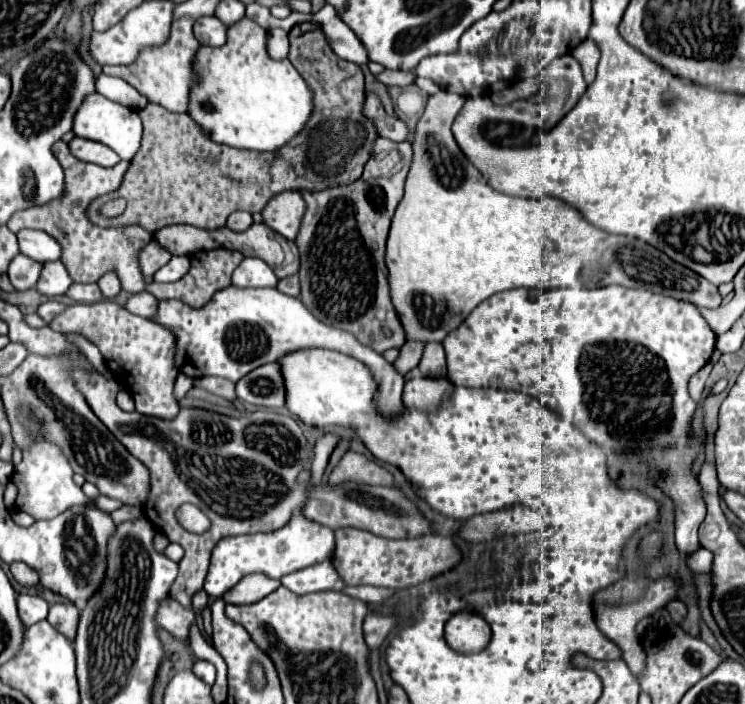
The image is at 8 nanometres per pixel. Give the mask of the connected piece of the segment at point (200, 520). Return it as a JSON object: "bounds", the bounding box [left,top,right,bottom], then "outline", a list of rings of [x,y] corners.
{"bounds":[175,503,211,535],"outline":[[[191,503],[179,505],[177,511],[175,511],[175,517],[177,517],[177,521],[179,521],[179,525],[183,529],[187,529],[191,533],[197,533],[197,535],[205,533],[209,529],[209,525],[211,525],[211,521]]]}

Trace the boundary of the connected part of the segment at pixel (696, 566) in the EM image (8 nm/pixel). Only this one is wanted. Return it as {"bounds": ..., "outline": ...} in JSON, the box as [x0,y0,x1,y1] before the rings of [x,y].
{"bounds":[685,547,713,573],"outline":[[[703,547],[685,557],[685,563],[693,573],[707,573],[711,567],[711,561],[713,561],[713,555]]]}

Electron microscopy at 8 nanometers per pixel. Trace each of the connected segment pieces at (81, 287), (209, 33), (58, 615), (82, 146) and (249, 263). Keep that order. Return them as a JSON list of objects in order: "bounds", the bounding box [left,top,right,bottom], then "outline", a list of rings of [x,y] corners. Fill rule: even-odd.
[{"bounds":[65,283,103,303],"outline":[[[73,283],[67,289],[65,297],[71,299],[73,303],[97,303],[103,299],[97,283]]]},{"bounds":[193,17,227,45],"outline":[[[199,17],[193,33],[201,45],[223,45],[227,39],[227,27],[217,17]]]},{"bounds":[47,603,79,641],"outline":[[[57,603],[49,609],[47,621],[69,641],[75,641],[77,635],[77,623],[79,623],[79,609],[75,605],[65,605]]]},{"bounds":[69,137,119,167],"outline":[[[73,137],[73,141],[69,143],[69,151],[85,163],[95,163],[101,167],[113,167],[115,163],[119,163],[119,155],[109,149],[103,143],[95,143],[91,139],[83,139],[83,137]]]},{"bounds":[231,257,279,287],"outline":[[[245,257],[231,277],[231,283],[235,287],[275,287],[277,281],[279,279],[263,259],[251,257]]]}]

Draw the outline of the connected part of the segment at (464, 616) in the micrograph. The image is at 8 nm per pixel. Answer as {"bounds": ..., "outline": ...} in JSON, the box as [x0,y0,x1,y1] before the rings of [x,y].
{"bounds":[445,613,491,653],"outline":[[[455,613],[445,625],[445,639],[459,653],[483,651],[491,639],[491,629],[483,617],[473,613]]]}

